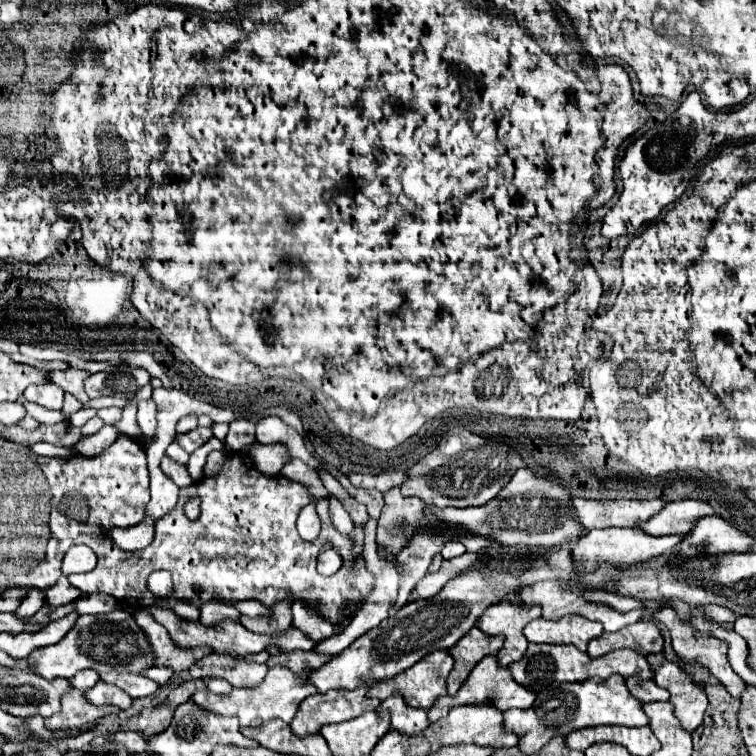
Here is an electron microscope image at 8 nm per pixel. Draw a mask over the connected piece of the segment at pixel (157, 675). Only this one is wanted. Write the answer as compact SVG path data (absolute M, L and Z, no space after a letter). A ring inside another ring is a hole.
M152 667L142 671L141 674L159 683L160 686L164 685L169 681L173 675L173 671L170 668L165 667Z

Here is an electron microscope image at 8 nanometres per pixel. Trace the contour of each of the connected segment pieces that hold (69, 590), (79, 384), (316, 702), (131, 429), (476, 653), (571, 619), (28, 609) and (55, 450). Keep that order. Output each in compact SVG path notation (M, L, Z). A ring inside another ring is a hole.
M61 577L55 585L51 585L47 591L45 591L45 599L49 605L67 605L67 603L73 603L75 599L81 599L85 593L79 591L77 587L73 587L67 577Z
M67 369L67 371L51 371L49 373L49 381L59 385L63 391L75 395L79 401L87 403L89 397L83 391L83 381L89 377L89 371L81 371L81 369Z
M361 685L353 691L337 689L325 695L313 695L301 703L299 713L290 727L294 735L317 733L319 727L327 723L349 721L367 711L375 711L379 703L379 699L367 697L367 685Z
M133 401L133 403L127 403L127 405L123 407L121 421L119 421L119 425L117 425L115 429L117 429L119 433L123 433L123 435L129 435L129 437L141 437L141 429L139 429L139 425L137 425L136 413L137 405L135 401Z
M473 627L453 649L449 649L449 653L455 659L455 665L447 677L447 687L449 687L449 695L455 695L459 691L459 687L465 683L467 675L471 673L471 669L489 653L495 653L503 647L503 637L501 635L487 635L481 633L479 627Z
M565 615L557 621L539 617L531 621L523 633L529 643L575 645L579 651L587 651L587 643L601 637L603 625L597 621L589 621L581 615Z
M31 589L31 593L21 601L15 615L21 619L31 619L43 607L43 603L45 601L43 601L43 595L39 595L39 589Z
M35 443L35 445L31 445L31 451L39 456L61 457L61 459L67 459L67 457L71 457L75 453L73 449L57 447L57 445L49 445L49 443Z

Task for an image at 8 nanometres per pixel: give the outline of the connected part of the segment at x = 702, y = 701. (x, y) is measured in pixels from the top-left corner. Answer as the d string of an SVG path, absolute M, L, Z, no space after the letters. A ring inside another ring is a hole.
M653 653L647 657L651 669L655 671L655 683L671 693L671 703L675 705L675 717L689 731L695 731L707 709L707 693L701 683L695 683L679 665L669 661L663 653Z

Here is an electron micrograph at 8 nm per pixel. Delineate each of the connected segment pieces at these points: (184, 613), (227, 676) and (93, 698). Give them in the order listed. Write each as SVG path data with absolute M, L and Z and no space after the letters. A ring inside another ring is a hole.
M179 599L179 601L175 601L173 609L175 609L177 615L181 615L181 617L185 617L185 619L199 619L199 615L201 615L201 607L195 605L195 603L191 603L189 599Z
M211 653L207 657L207 661L197 661L191 667L193 679L205 677L205 675L221 677L235 687L239 687L239 685L255 687L267 675L267 665L265 663L263 665L247 663L245 659L239 659L239 657L233 657L233 655L227 655L227 653Z
M97 683L87 691L87 699L93 705L117 705L119 709L129 709L129 703L133 701L123 689L117 689L109 683Z

